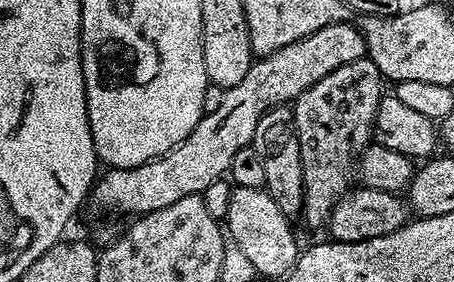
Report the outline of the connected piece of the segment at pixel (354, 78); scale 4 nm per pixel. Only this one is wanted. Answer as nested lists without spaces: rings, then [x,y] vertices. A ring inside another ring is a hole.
[[[367,57],[352,61],[352,65],[340,65],[340,69],[316,81],[294,100],[292,110],[304,169],[301,218],[308,226],[325,228],[332,209],[347,194],[350,178],[356,175],[356,160],[374,139],[374,122],[384,94],[382,86],[380,69]]]

